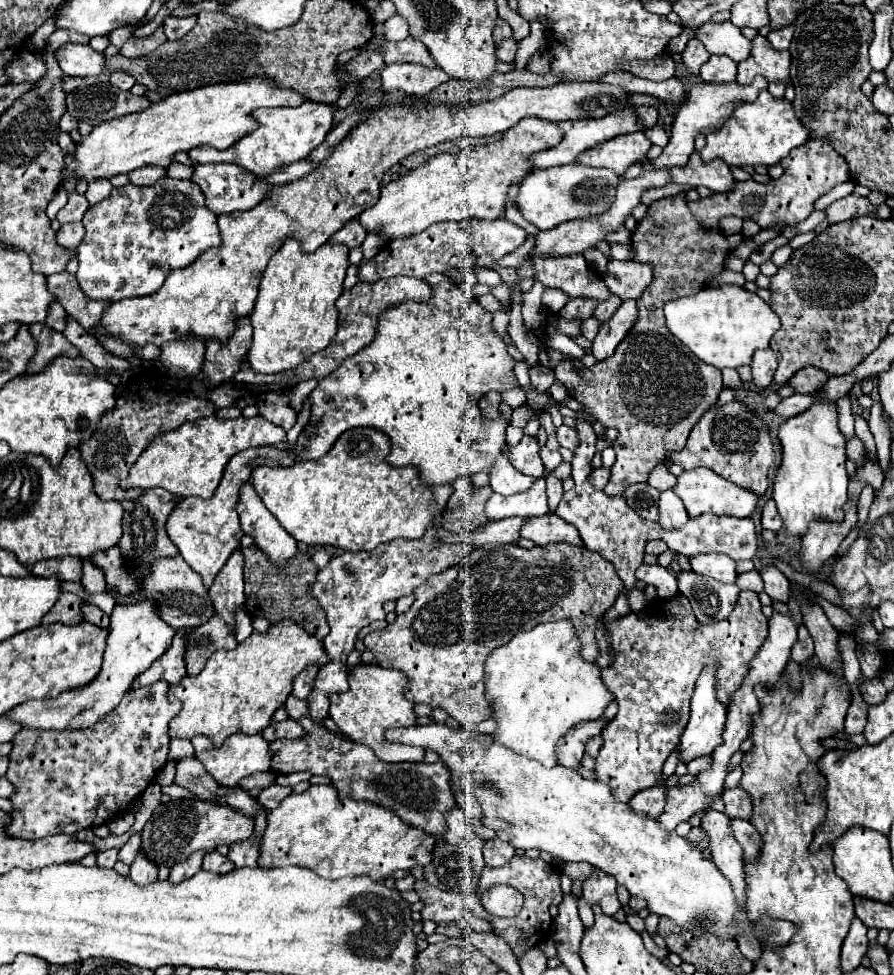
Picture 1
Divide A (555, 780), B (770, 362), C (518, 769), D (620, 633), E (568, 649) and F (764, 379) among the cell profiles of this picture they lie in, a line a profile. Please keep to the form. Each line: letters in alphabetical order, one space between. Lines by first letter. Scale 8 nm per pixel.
A C
B F
D
E

